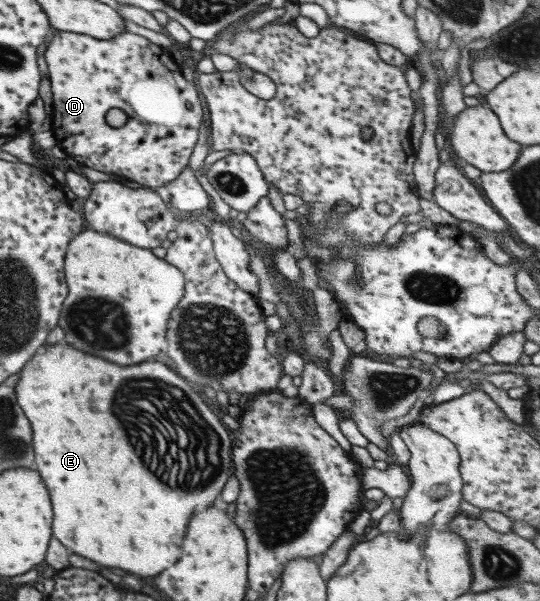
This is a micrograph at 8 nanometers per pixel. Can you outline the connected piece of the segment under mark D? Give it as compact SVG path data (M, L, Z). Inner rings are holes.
M55 32L49 35L49 39L42 47L40 53L43 55L46 67L47 76L51 90L51 124L49 129L53 133L54 139L62 147L65 156L73 163L83 165L102 171L103 173L119 175L125 177L129 181L135 181L139 185L144 185L147 188L156 188L173 181L188 165L188 159L195 147L197 137L199 137L199 123L203 117L203 109L201 109L201 101L199 101L198 91L196 90L195 82L186 81L181 73L180 65L175 63L171 53L167 49L163 49L137 34L125 32L111 37L111 39L95 39L89 35L76 34L71 32ZM109 109L121 109L125 113L127 120L121 127L111 127L105 122L105 113Z

